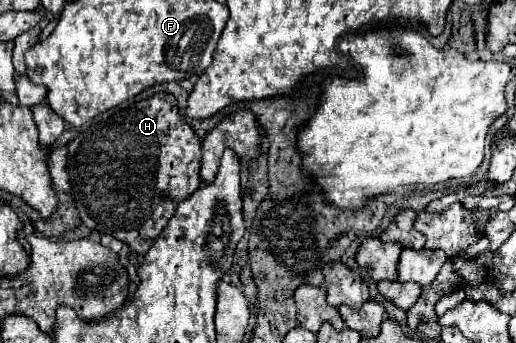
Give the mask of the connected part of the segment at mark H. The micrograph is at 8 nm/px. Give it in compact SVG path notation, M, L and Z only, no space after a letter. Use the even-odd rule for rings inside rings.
M160 92L142 102L130 102L122 108L108 110L96 116L68 144L68 172L72 184L72 200L80 212L84 226L110 234L130 246L132 252L144 256L158 234L176 212L178 202L192 196L200 188L200 138L180 118L178 102L172 94Z

